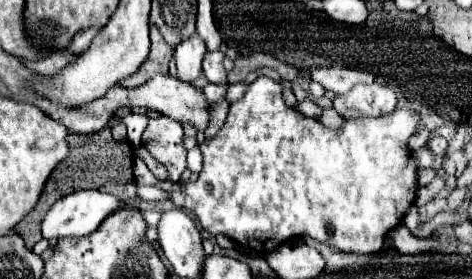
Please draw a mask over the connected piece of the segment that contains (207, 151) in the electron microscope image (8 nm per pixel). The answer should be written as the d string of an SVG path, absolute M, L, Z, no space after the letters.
M258 76L246 90L246 94L230 104L230 112L228 118L224 122L224 126L218 130L218 134L206 142L202 142L202 156L204 156L204 166L198 174L198 180L192 182L180 182L180 188L170 192L170 200L176 206L188 208L196 214L198 222L202 224L202 228L210 234L224 234L230 240L234 240L240 246L248 246L260 254L270 254L272 250L276 250L280 244L284 244L288 238L294 236L310 236L316 242L328 244L338 252L360 252L360 254L372 254L372 252L380 252L382 244L384 244L384 236L394 230L396 226L402 224L408 208L414 204L416 200L416 192L418 192L418 166L416 166L416 158L412 156L412 150L408 148L408 140L412 134L416 134L418 124L422 120L422 114L416 110L394 110L392 114L386 116L378 116L378 118L348 118L344 120L344 124L340 128L328 128L324 126L318 118L308 118L302 112L298 112L296 108L290 108L284 104L282 100L282 88L266 76Z

